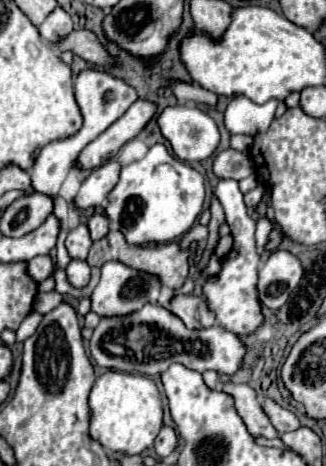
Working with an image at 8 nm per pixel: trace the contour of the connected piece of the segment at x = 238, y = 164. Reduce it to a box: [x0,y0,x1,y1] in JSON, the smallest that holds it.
[214,149,254,181]

